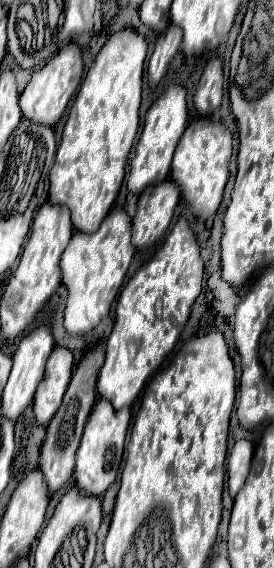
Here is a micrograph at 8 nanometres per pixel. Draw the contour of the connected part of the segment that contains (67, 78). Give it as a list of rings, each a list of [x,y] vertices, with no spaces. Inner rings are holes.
[[[68,43],[64,49],[60,49],[42,69],[38,69],[32,79],[28,81],[26,89],[20,95],[20,109],[22,115],[34,123],[42,125],[54,125],[62,117],[64,109],[68,107],[72,95],[76,93],[80,79],[82,79],[84,63],[82,63],[82,53],[76,43]]]

